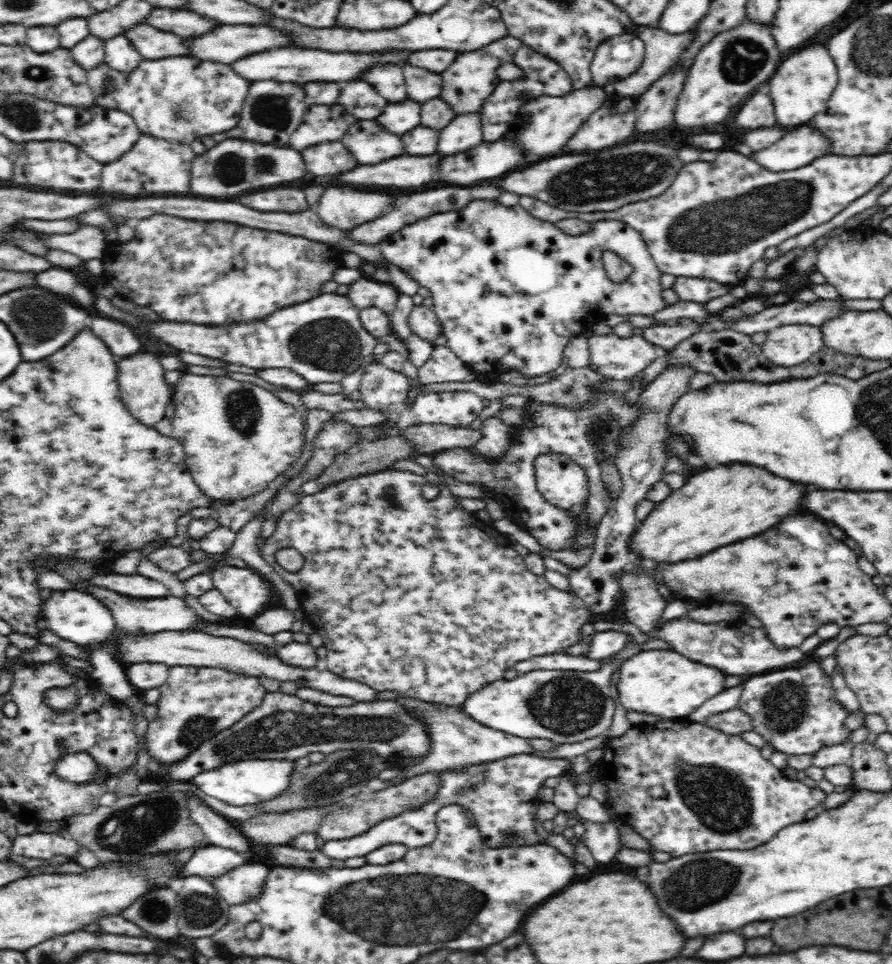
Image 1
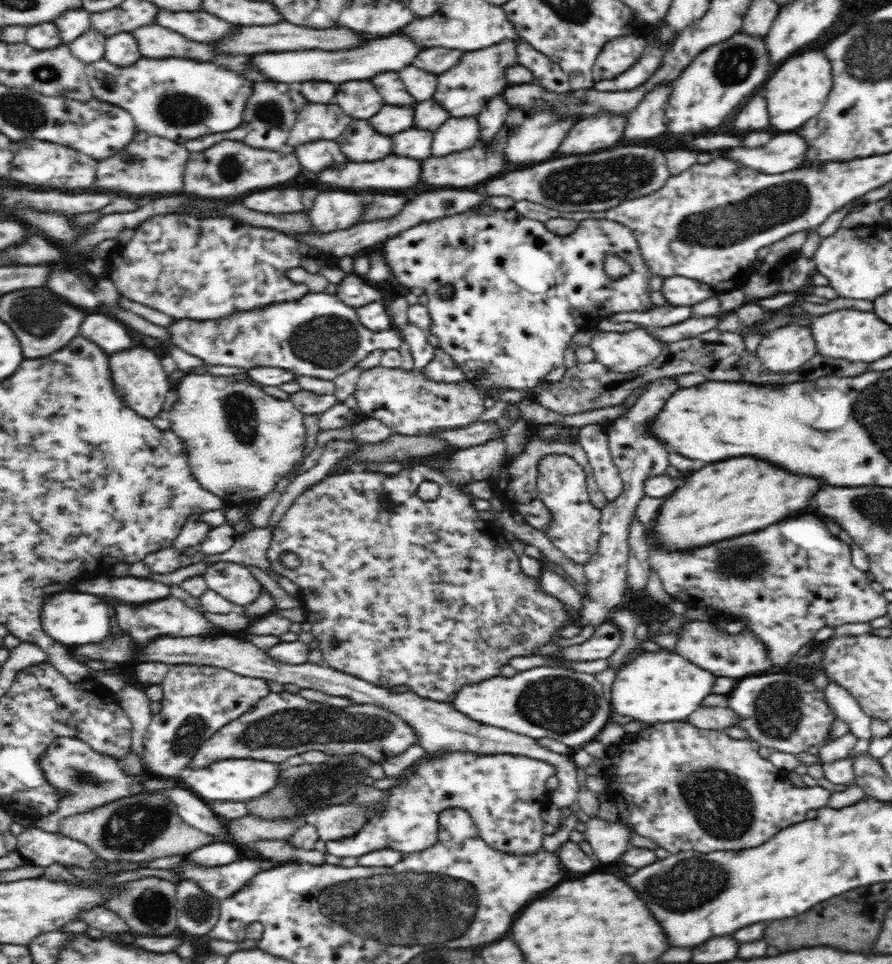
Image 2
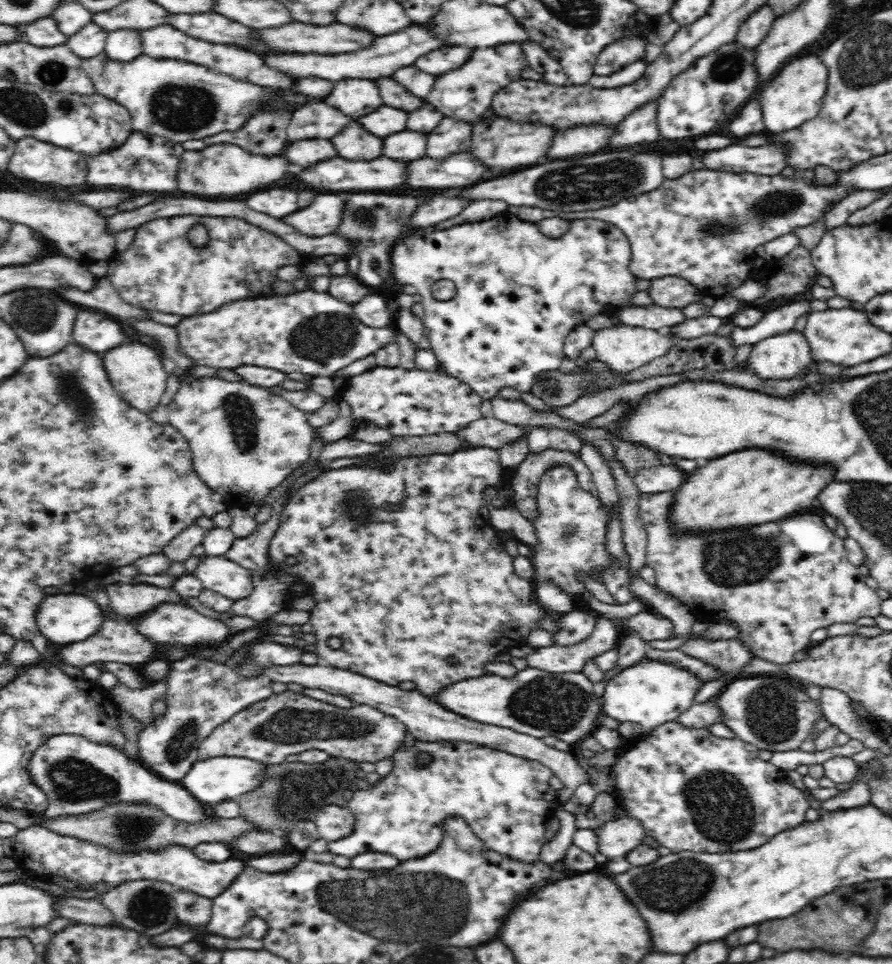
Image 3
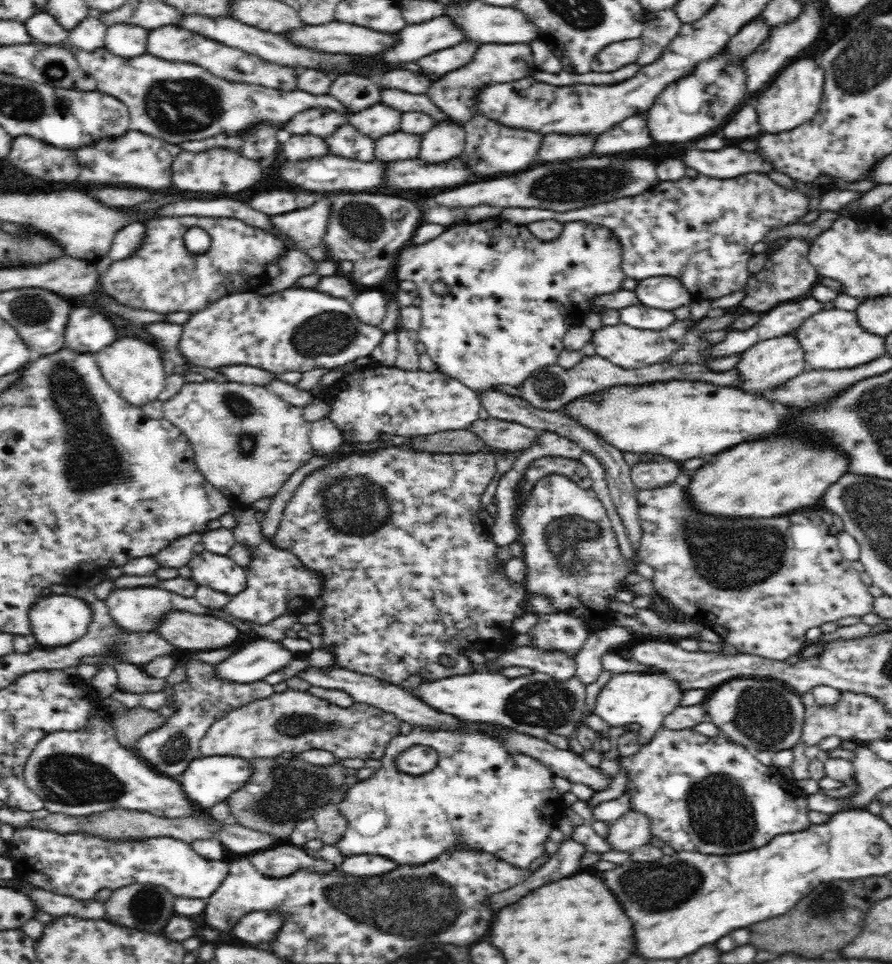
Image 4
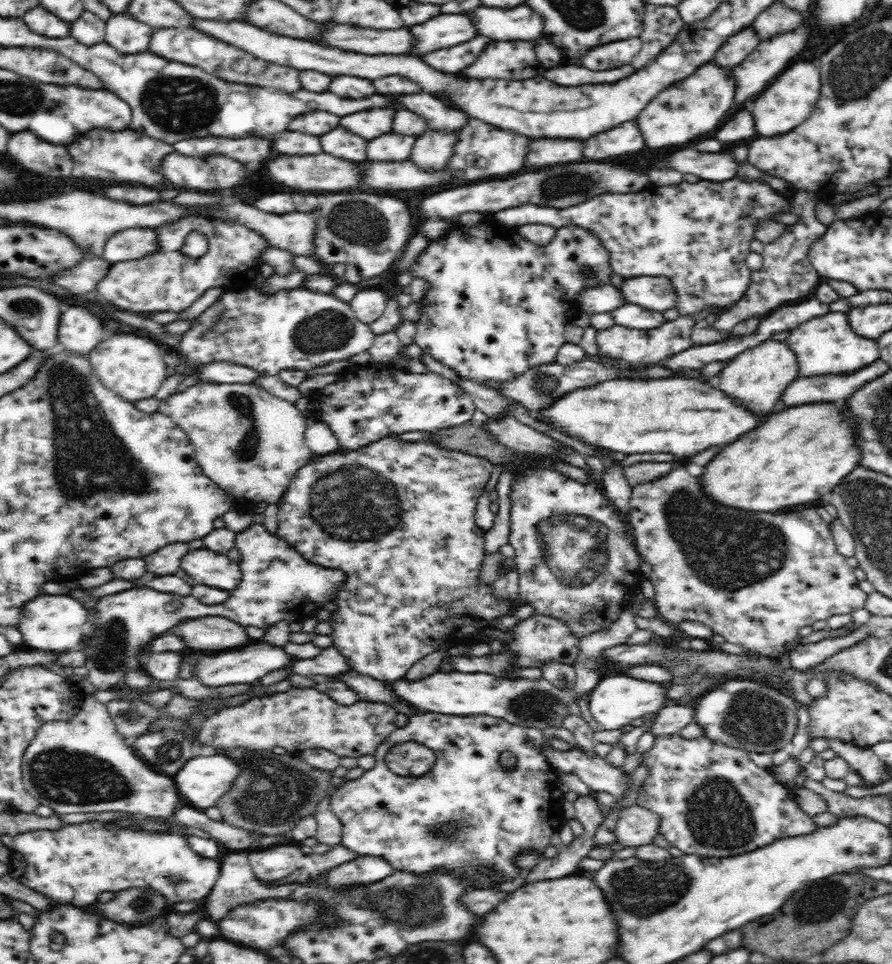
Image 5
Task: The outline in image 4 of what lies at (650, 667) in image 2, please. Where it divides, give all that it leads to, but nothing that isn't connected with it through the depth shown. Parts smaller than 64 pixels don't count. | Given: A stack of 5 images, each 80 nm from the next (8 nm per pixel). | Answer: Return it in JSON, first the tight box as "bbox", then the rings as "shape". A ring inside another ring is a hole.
{"bbox":[594,670,684,744],"shape":[[[644,670],[612,674],[609,682],[602,688],[597,697],[594,714],[598,714],[613,726],[635,727],[638,743],[645,744],[662,726],[664,719],[681,705],[684,692],[681,684],[674,680],[665,670]]]}

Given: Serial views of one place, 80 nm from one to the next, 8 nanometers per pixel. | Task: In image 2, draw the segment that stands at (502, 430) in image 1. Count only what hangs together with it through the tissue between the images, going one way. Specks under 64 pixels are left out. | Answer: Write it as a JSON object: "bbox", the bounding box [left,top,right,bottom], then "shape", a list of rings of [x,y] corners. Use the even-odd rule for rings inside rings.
{"bbox":[266,432,580,704],"shape":[[[505,432],[489,442],[478,444],[467,449],[459,449],[452,456],[451,471],[438,473],[432,468],[416,465],[394,474],[385,474],[380,471],[350,470],[345,473],[321,477],[321,481],[306,489],[285,512],[282,520],[273,528],[270,546],[266,551],[266,558],[274,573],[286,577],[297,585],[297,597],[305,610],[306,621],[312,624],[311,633],[320,642],[319,649],[324,654],[324,665],[334,670],[352,675],[360,680],[370,682],[376,686],[390,689],[394,686],[408,686],[408,691],[419,697],[438,702],[453,704],[457,694],[468,685],[502,676],[503,666],[515,656],[535,654],[542,646],[554,643],[554,640],[563,638],[561,631],[577,624],[580,618],[579,609],[569,608],[565,602],[560,602],[553,594],[548,594],[542,588],[539,577],[526,575],[520,567],[520,556],[510,547],[510,536],[501,528],[491,526],[480,518],[478,511],[472,507],[472,496],[462,493],[456,484],[466,484],[474,480],[491,480],[498,474],[502,464],[506,461]],[[424,482],[436,482],[442,487],[442,497],[436,501],[423,501],[416,495],[418,486]],[[282,552],[295,552],[301,560],[296,570],[288,570],[280,563]]]}

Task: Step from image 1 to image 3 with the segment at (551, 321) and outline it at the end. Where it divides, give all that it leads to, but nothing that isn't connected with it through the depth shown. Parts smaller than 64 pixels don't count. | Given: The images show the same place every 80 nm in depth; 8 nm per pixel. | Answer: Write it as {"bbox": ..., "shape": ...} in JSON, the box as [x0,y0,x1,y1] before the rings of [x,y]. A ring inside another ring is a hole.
{"bbox":[391,213,638,399],"shape":[[[502,213],[489,219],[478,221],[468,221],[453,225],[449,228],[433,229],[427,227],[419,227],[416,229],[408,229],[407,232],[394,242],[391,254],[392,274],[396,278],[398,284],[402,286],[415,286],[418,293],[422,296],[422,307],[424,307],[424,335],[430,340],[431,352],[437,363],[440,363],[451,376],[459,378],[465,382],[472,390],[475,390],[482,399],[493,399],[498,397],[500,390],[504,386],[516,388],[523,392],[530,392],[532,385],[535,383],[540,373],[548,372],[548,370],[557,370],[560,368],[562,361],[565,360],[563,354],[563,344],[566,336],[574,331],[578,326],[586,325],[595,316],[600,314],[617,313],[624,308],[632,308],[634,305],[634,294],[638,294],[637,276],[630,272],[629,264],[631,263],[631,244],[628,236],[622,229],[617,228],[609,222],[596,219],[576,219],[571,221],[568,232],[558,238],[546,236],[540,232],[537,223],[524,222],[511,213]],[[438,280],[452,280],[456,286],[456,296],[448,302],[436,300],[432,295],[432,285]]]}

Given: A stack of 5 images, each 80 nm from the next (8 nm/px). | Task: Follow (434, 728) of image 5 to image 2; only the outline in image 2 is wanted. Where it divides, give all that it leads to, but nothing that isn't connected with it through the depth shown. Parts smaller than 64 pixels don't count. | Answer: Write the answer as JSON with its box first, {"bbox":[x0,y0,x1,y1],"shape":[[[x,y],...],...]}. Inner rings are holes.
{"bbox":[326,753,556,858],"shape":[[[450,753],[445,759],[426,761],[421,759],[417,762],[418,772],[408,778],[404,784],[392,788],[392,796],[388,798],[386,811],[380,811],[378,815],[372,815],[369,821],[357,834],[340,841],[326,841],[326,854],[348,858],[358,858],[363,854],[393,848],[404,855],[426,850],[436,844],[440,834],[438,814],[448,808],[460,808],[470,812],[478,831],[482,834],[482,840],[488,846],[494,847],[502,852],[512,854],[532,854],[542,846],[542,833],[544,820],[540,812],[551,803],[551,793],[546,789],[546,781],[550,776],[555,776],[556,768],[549,762],[530,758],[526,755],[495,754],[476,755],[474,753]]]}

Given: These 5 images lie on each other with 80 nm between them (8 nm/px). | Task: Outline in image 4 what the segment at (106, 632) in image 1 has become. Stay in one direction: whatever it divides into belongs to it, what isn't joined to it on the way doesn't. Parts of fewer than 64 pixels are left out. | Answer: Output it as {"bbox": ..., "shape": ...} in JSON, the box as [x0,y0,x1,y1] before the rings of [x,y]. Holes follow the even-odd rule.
{"bbox":[29,594,93,648],"shape":[[[51,594],[42,596],[29,614],[33,638],[42,648],[61,647],[80,640],[89,629],[93,610],[90,605],[74,595]]]}

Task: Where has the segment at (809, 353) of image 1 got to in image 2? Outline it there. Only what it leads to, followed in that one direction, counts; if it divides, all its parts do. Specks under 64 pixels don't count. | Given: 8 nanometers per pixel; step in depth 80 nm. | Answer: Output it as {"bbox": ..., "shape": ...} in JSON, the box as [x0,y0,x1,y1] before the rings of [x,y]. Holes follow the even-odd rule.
{"bbox":[756,324,818,372],"shape":[[[807,324],[782,326],[766,333],[756,355],[770,372],[792,372],[818,354]]]}

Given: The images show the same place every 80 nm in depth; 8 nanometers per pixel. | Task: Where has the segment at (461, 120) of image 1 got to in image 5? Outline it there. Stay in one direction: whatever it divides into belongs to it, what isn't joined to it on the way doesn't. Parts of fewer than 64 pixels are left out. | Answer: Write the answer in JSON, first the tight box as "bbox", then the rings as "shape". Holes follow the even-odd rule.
{"bbox":[410,130,458,170],"shape":[[[428,130],[422,134],[412,150],[410,160],[418,164],[422,170],[440,170],[446,167],[446,162],[454,156],[454,146],[458,140],[458,130]]]}

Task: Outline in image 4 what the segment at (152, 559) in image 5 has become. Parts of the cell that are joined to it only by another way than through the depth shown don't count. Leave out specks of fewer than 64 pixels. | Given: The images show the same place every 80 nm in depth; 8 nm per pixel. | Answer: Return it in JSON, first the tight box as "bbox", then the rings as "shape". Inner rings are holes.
{"bbox":[155,532,202,568],"shape":[[[190,532],[186,536],[180,536],[171,541],[166,548],[159,550],[155,554],[155,559],[162,568],[180,568],[184,564],[188,565],[194,555],[192,548],[201,542],[201,538],[202,533],[200,532]]]}

